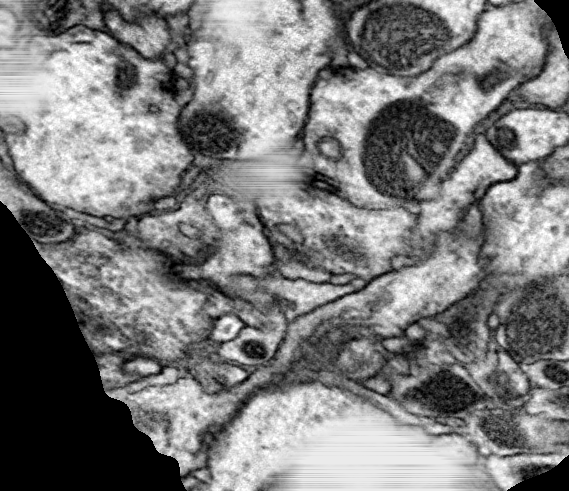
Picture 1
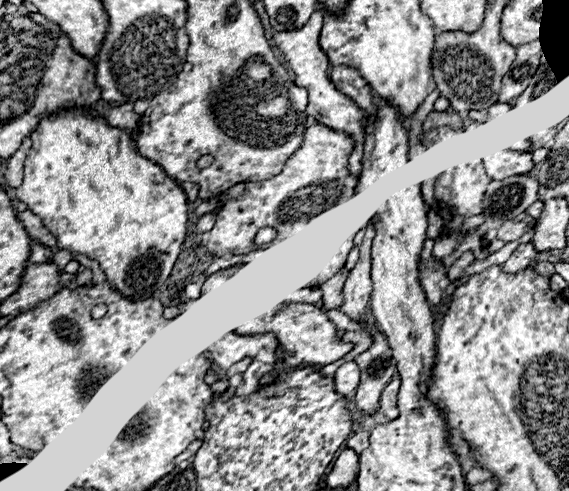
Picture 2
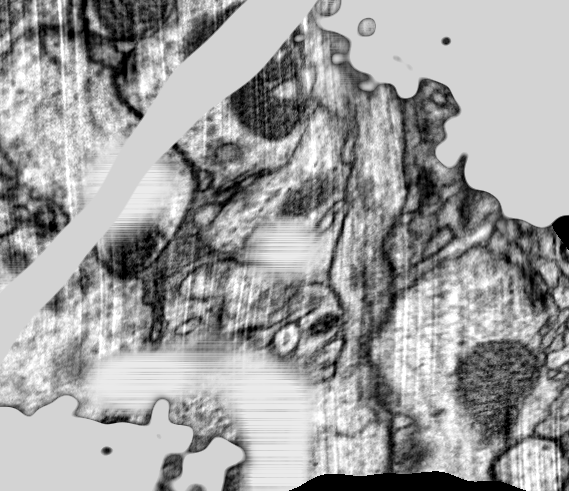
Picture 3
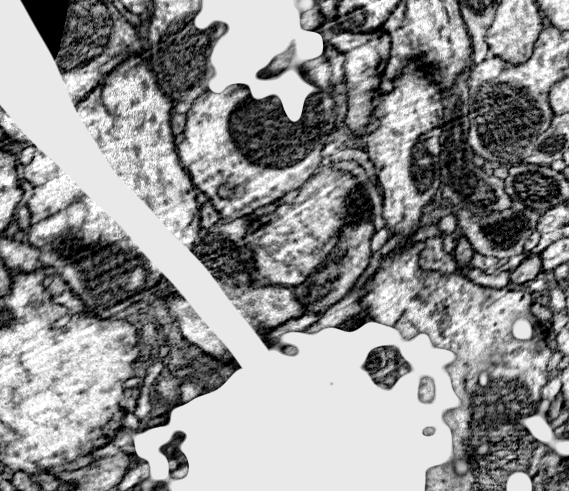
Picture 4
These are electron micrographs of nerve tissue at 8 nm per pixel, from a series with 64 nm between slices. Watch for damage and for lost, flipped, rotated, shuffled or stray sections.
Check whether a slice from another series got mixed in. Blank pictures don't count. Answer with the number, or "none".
none

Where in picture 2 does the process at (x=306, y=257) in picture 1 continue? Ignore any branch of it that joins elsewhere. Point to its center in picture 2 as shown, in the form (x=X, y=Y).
(x=331, y=292)

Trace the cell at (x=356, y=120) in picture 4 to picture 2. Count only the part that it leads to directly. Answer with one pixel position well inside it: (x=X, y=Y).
(x=329, y=107)

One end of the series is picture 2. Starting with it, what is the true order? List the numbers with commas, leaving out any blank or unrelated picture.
2, 3, 1, 4

